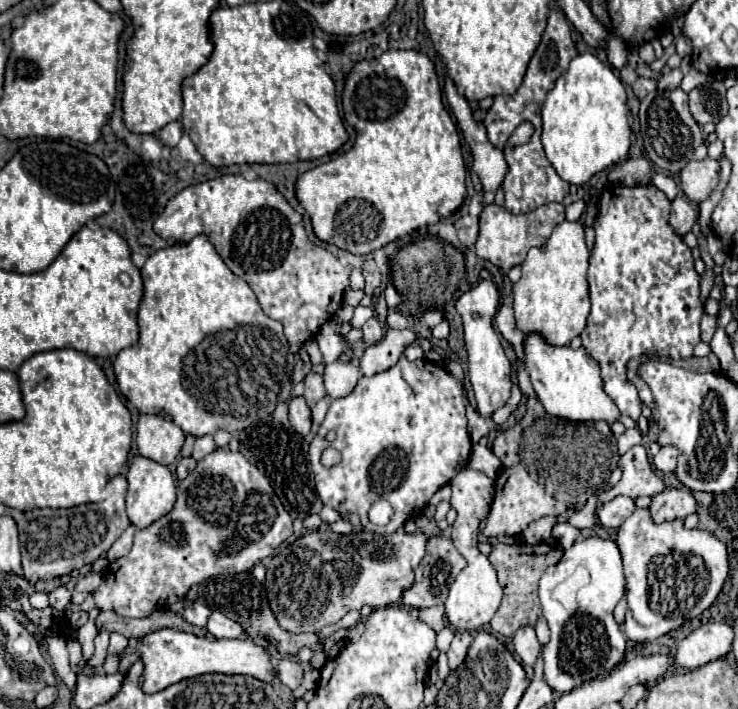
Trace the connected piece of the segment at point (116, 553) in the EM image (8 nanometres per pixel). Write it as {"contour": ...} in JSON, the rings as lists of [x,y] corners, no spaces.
{"contour":[[[129,525],[129,527],[125,529],[125,533],[123,533],[123,535],[111,545],[111,549],[107,551],[107,559],[109,559],[109,561],[115,561],[115,559],[127,555],[127,553],[131,551],[131,545],[133,545],[133,535],[135,535],[135,527]]]}

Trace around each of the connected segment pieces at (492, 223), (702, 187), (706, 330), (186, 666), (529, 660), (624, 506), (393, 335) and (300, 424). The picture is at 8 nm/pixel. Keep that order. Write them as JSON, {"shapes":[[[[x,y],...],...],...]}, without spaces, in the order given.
{"shapes":[[[[495,203],[485,207],[479,215],[479,239],[477,239],[477,257],[491,261],[495,267],[509,271],[515,265],[521,265],[531,247],[543,247],[551,231],[565,219],[561,203],[547,203],[525,215],[511,215]]],[[[689,161],[681,169],[681,189],[691,203],[705,201],[719,183],[719,161]]],[[[703,315],[703,321],[701,321],[701,341],[703,343],[711,343],[715,327],[717,327],[717,317]]],[[[159,629],[141,637],[135,651],[139,653],[145,665],[143,685],[141,685],[143,693],[157,693],[181,679],[197,677],[203,673],[225,673],[225,675],[243,673],[263,681],[273,679],[273,667],[267,651],[251,641],[241,641],[241,639],[209,641],[207,637],[197,637],[193,633],[183,633],[177,629]]],[[[521,627],[513,637],[513,645],[515,645],[515,651],[525,665],[535,663],[535,659],[539,655],[539,643],[537,643],[533,627]]],[[[615,497],[597,511],[597,519],[605,529],[619,529],[623,521],[635,511],[635,503],[629,497]]],[[[387,329],[383,341],[379,341],[379,345],[371,345],[365,349],[363,359],[361,359],[361,371],[365,377],[371,377],[375,373],[387,371],[391,369],[407,343],[411,343],[415,339],[415,329],[405,329],[405,331],[397,331],[397,329]]],[[[293,397],[289,401],[289,421],[293,429],[301,435],[307,435],[311,429],[311,409],[303,401],[303,397]]]]}

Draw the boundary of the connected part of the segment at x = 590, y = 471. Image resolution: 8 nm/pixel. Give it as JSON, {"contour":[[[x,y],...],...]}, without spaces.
{"contour":[[[529,397],[527,411],[519,423],[499,431],[493,439],[493,453],[503,463],[503,471],[495,481],[493,505],[483,529],[485,537],[515,537],[521,535],[527,525],[543,515],[561,515],[569,507],[583,507],[601,487],[609,483],[611,467],[617,467],[617,439],[613,437],[605,421],[597,423],[573,423],[557,419],[545,413],[537,397]]]}

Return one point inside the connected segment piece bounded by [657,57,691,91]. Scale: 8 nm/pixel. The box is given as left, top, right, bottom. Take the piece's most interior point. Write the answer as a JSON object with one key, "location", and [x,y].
{"location":[671,78]}

